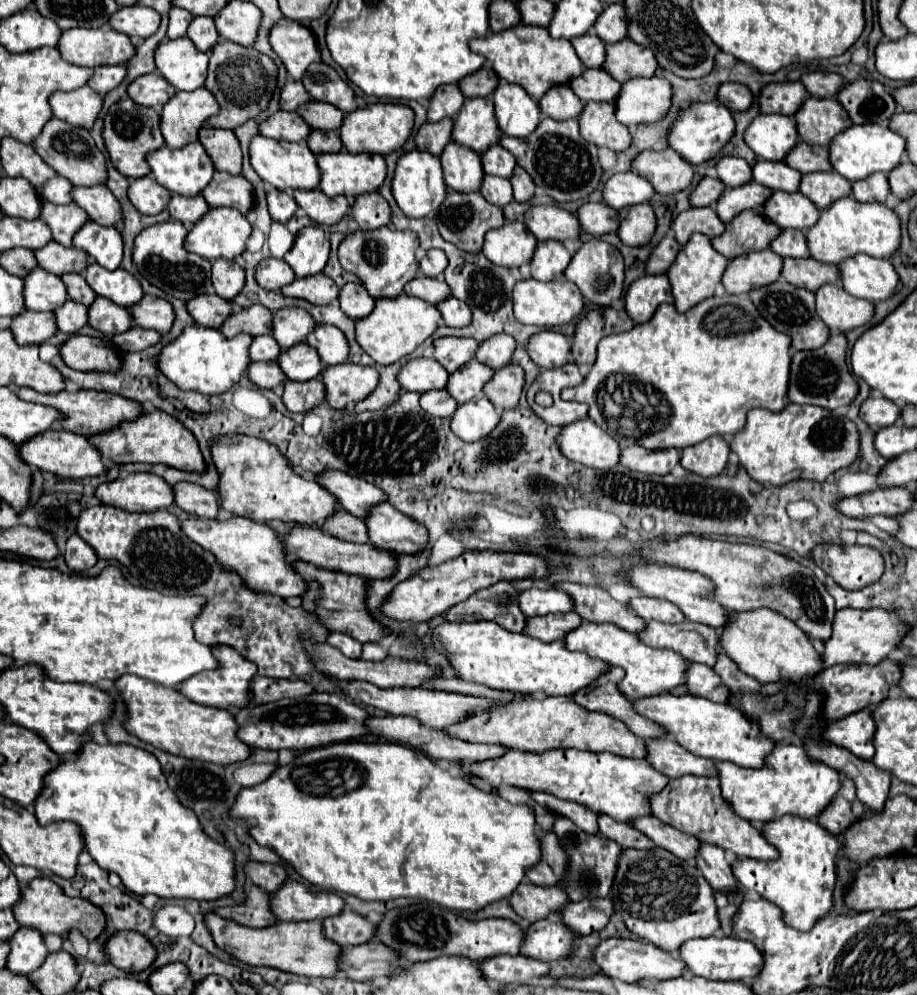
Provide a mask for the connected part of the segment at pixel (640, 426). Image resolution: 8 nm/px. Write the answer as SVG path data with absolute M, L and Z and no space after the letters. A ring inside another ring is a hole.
M738 294L738 296L714 296L704 300L702 304L698 304L696 308L690 308L688 312L678 312L672 304L660 304L660 308L656 310L656 314L652 316L650 322L646 324L638 324L628 332L622 334L612 334L606 336L604 340L600 340L598 344L598 358L596 364L592 366L590 374L586 376L584 384L576 386L576 388L568 388L562 392L564 400L576 400L576 402L586 402L590 406L588 416L604 430L608 432L620 446L634 446L640 444L648 450L660 450L660 448L688 448L694 446L710 436L734 436L740 430L744 430L746 426L746 414L752 408L768 408L772 412L782 412L784 406L788 404L788 384L790 384L790 364L792 364L792 338L784 332L778 332L772 328L772 324L768 324L766 318L762 318L762 314L758 312L758 308L752 304L748 294Z

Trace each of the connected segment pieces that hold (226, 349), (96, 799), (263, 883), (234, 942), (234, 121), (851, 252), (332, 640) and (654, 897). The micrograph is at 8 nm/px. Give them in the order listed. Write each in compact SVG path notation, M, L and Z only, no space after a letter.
M192 326L192 328L184 328L182 336L178 336L174 342L164 346L164 350L160 352L158 364L164 376L168 376L182 390L196 390L206 396L224 394L230 388L234 388L240 382L242 374L248 370L250 344L252 344L252 336L248 334L226 338L220 330Z
M86 740L76 756L62 758L60 764L44 776L42 790L34 802L34 814L42 826L62 820L78 824L84 846L94 862L106 872L116 872L128 892L140 896L156 894L162 898L216 900L234 890L234 854L204 834L196 814L188 812L168 788L158 760L142 748Z
M248 860L244 864L244 872L246 876L260 886L262 890L266 890L268 894L276 892L276 888L286 882L286 870L280 864L268 864L268 862L254 862Z
M210 912L210 914L204 914L204 924L210 930L214 944L244 964L270 966L270 968L306 976L306 978L332 978L338 972L336 960L342 948L324 938L320 920L278 922L266 928L248 928Z
M220 40L220 44L216 44L216 50L210 52L210 68L204 84L216 96L220 104L220 114L208 118L208 126L236 130L250 118L256 118L262 110L268 108L272 94L276 90L276 82L278 82L278 66L266 54L260 54L254 48L244 48Z
M852 196L836 200L828 210L820 212L818 222L808 230L806 240L814 260L824 264L842 264L856 254L874 258L890 258L900 248L900 218L894 210L880 202L856 202Z
M330 632L328 638L326 638L326 642L328 642L330 646L338 648L338 650L340 650L344 656L348 656L348 658L358 658L360 652L362 652L362 644L360 644L358 640L354 640L352 636L344 634L344 632Z
M624 848L618 858L610 898L614 902L614 912L622 916L630 932L666 952L676 952L682 942L712 936L720 928L712 886L696 866L664 848Z

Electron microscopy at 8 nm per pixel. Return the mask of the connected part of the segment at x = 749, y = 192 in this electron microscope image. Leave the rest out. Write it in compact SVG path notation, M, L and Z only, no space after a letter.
M748 182L746 186L726 190L724 196L718 200L716 212L724 224L730 224L744 210L762 212L762 208L770 196L772 196L770 188L756 184L756 182Z

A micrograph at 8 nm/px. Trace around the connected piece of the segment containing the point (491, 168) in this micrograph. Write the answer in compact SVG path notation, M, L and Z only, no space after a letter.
M492 146L488 148L488 152L482 154L482 166L484 166L484 172L490 176L510 178L516 168L516 158L502 146Z

